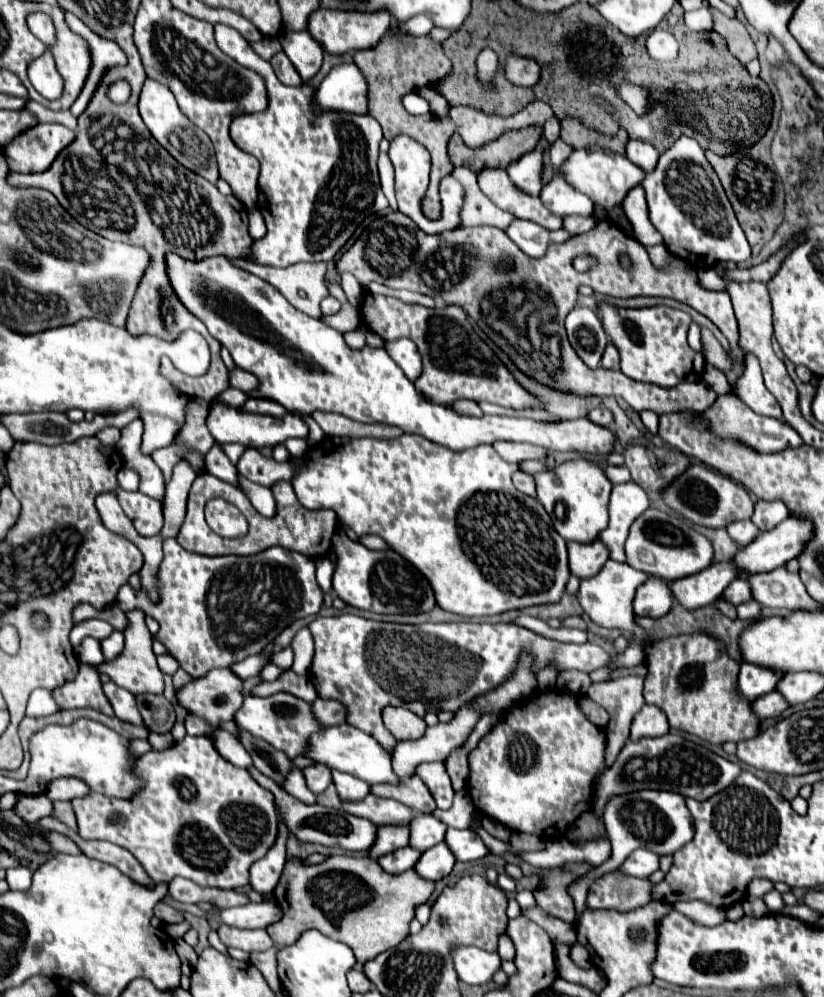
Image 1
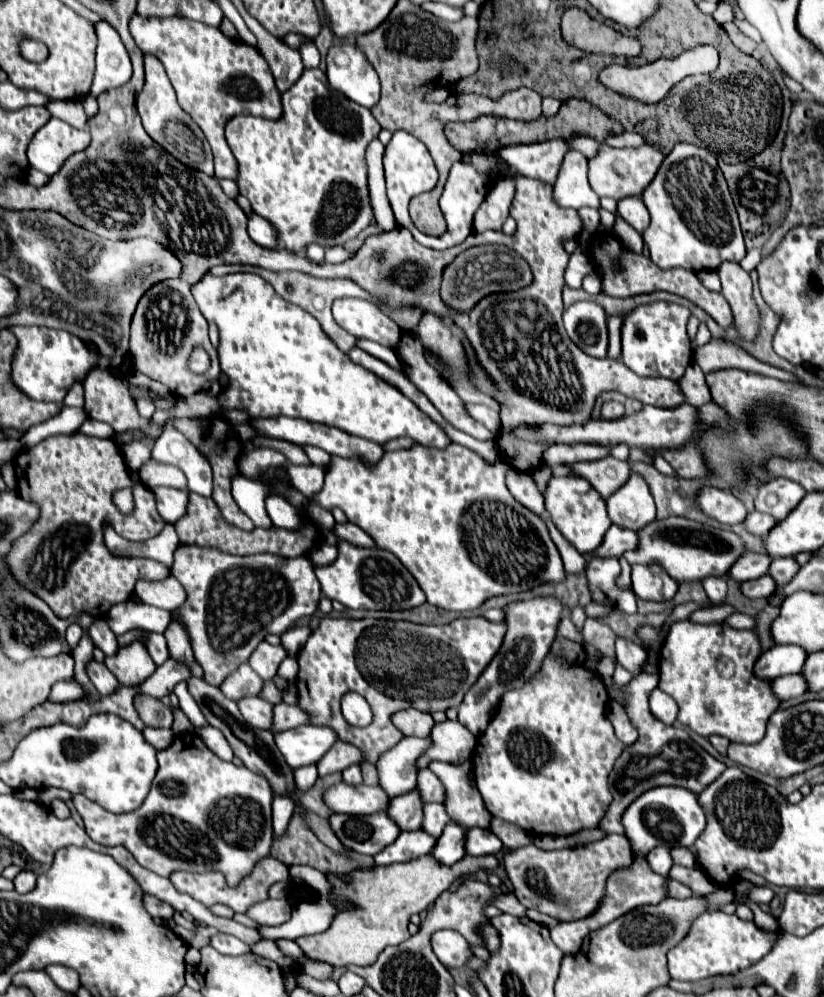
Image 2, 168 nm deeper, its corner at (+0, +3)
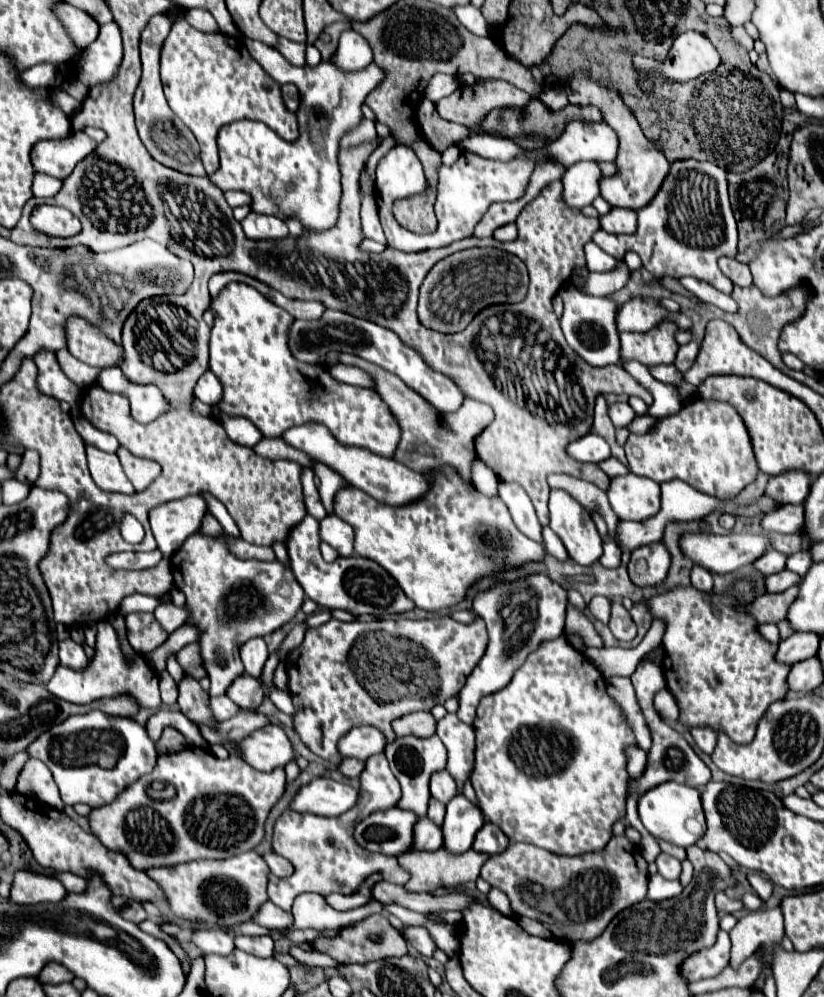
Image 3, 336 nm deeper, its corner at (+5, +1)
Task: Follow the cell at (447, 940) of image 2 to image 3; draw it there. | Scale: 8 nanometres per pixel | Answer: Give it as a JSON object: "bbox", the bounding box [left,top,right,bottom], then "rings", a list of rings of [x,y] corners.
{"bbox":[402,926,436,956],"rings":[[[412,926],[412,928],[406,928],[402,932],[410,942],[412,946],[422,954],[422,956],[434,956],[434,950],[436,950],[436,942],[432,940],[430,932],[426,928],[420,928],[420,926]]]}

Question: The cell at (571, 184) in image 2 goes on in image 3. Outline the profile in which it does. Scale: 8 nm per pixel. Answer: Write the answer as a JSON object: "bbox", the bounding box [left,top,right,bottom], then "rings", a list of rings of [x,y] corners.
{"bbox":[562,162,602,208],"rings":[[[576,162],[562,174],[562,200],[570,208],[584,208],[600,194],[598,180],[602,172],[596,162]]]}

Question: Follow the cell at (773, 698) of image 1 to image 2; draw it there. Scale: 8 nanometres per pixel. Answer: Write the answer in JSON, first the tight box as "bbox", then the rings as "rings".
{"bbox":[773,674,807,700],"rings":[[[789,674],[789,676],[779,676],[773,680],[773,692],[779,696],[779,700],[791,700],[801,696],[807,690],[807,682],[801,674]]]}

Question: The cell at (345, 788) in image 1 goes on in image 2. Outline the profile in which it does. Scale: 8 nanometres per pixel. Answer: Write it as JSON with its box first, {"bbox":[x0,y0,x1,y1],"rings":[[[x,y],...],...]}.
{"bbox":[343,766,361,784],"rings":[[[349,766],[343,770],[343,782],[347,784],[361,784],[361,768],[359,766]]]}

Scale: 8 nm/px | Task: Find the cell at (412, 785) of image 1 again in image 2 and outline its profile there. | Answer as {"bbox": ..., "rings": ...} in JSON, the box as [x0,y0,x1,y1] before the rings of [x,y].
{"bbox":[417,768,445,802],"rings":[[[429,768],[419,772],[417,788],[421,788],[421,798],[425,802],[445,802],[445,788]]]}

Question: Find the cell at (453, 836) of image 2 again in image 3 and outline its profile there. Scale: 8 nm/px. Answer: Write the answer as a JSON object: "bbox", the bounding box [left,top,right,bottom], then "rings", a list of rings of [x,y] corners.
{"bbox":[444,796,484,854],"rings":[[[454,796],[446,806],[444,818],[444,848],[454,854],[466,852],[472,842],[474,834],[484,824],[484,814],[480,808],[470,804],[464,796]]]}

